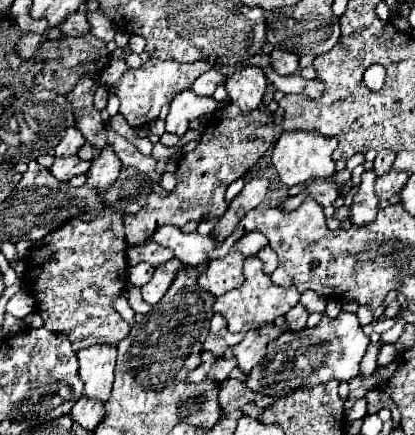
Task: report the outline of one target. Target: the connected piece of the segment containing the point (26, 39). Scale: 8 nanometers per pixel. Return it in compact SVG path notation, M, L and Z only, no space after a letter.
M23 34L21 40L17 42L17 50L23 58L31 58L39 50L39 44L43 40L45 40L45 36L41 36L41 34Z

